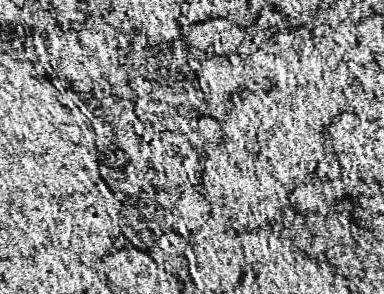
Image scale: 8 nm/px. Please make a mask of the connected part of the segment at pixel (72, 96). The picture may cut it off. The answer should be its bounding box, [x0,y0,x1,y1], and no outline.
[59,90,83,110]

